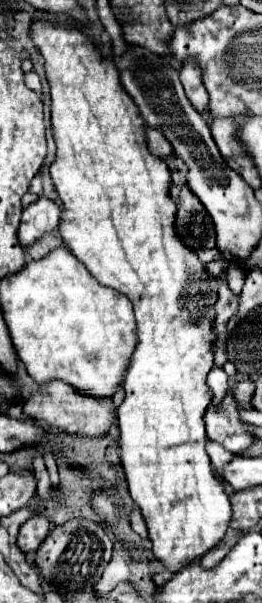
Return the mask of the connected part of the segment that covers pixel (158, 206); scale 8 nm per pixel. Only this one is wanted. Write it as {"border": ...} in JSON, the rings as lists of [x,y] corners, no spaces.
{"border":[[[35,19],[29,27],[29,35],[37,47],[37,51],[43,55],[43,67],[45,67],[45,75],[49,81],[49,93],[51,93],[51,127],[53,127],[53,139],[57,145],[55,151],[55,161],[51,163],[51,179],[55,183],[55,189],[63,201],[63,211],[61,211],[61,223],[59,223],[59,233],[63,237],[63,241],[67,243],[67,247],[71,249],[71,253],[85,263],[85,267],[91,271],[91,275],[99,281],[109,285],[111,289],[127,295],[133,303],[135,309],[135,317],[137,317],[137,349],[131,357],[129,369],[127,369],[127,377],[125,377],[125,401],[119,405],[117,409],[117,417],[119,417],[119,445],[121,445],[121,465],[125,469],[125,477],[129,483],[129,493],[135,501],[135,505],[139,507],[147,531],[149,531],[149,541],[151,541],[151,551],[153,557],[157,561],[163,563],[163,567],[171,573],[181,571],[183,567],[189,567],[193,563],[197,563],[207,551],[211,551],[213,547],[217,547],[229,527],[229,519],[231,519],[231,503],[229,497],[225,495],[223,483],[213,475],[213,467],[209,463],[209,455],[205,451],[205,421],[203,415],[207,411],[207,407],[211,405],[213,399],[213,391],[207,387],[207,375],[213,369],[213,343],[217,339],[217,331],[213,329],[213,321],[215,321],[215,301],[217,301],[217,293],[219,293],[219,283],[217,277],[213,277],[207,271],[207,265],[201,263],[197,259],[197,253],[189,247],[185,247],[185,243],[181,241],[181,237],[177,235],[175,229],[175,217],[177,217],[177,205],[173,203],[169,191],[173,185],[171,179],[171,169],[167,167],[167,163],[161,157],[151,155],[151,151],[147,149],[147,137],[145,137],[145,121],[139,115],[139,109],[135,107],[135,101],[129,97],[129,93],[125,91],[125,87],[121,85],[119,79],[119,69],[113,63],[113,59],[105,59],[101,55],[101,51],[95,47],[95,43],[83,35],[77,27],[73,25],[63,25],[63,23],[49,23],[49,21],[41,21]]]}

